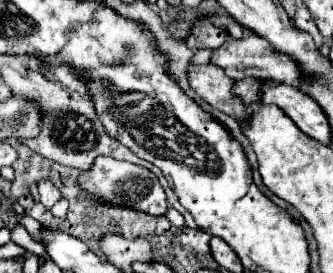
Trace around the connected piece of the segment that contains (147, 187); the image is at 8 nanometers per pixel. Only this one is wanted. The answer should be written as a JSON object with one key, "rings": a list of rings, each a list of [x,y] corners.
{"rings":[[[98,156],[94,166],[80,176],[80,184],[88,192],[96,194],[96,198],[106,200],[108,204],[128,206],[134,210],[148,212],[152,216],[162,216],[168,208],[166,206],[166,194],[158,182],[158,178],[150,170],[136,166],[136,164],[130,164],[130,162],[120,162],[120,160],[114,160],[108,156]]]}

